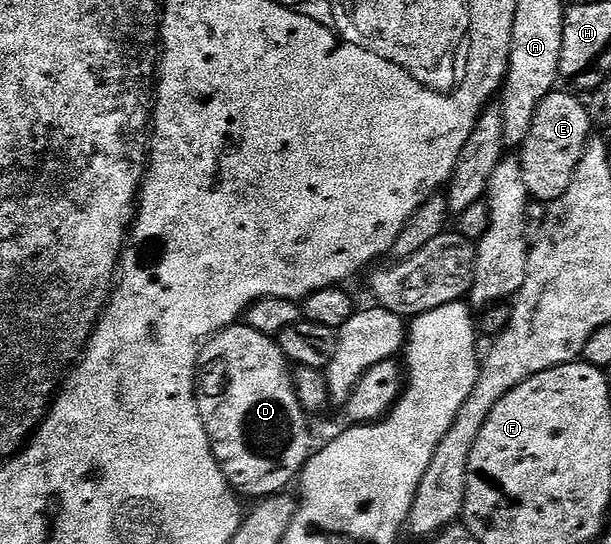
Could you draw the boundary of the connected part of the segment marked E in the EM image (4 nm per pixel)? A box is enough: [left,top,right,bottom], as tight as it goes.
[521,90,592,202]

